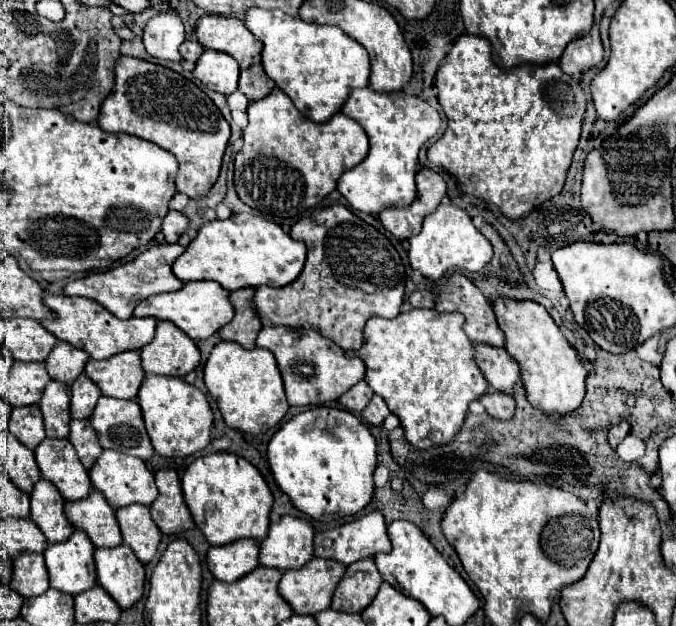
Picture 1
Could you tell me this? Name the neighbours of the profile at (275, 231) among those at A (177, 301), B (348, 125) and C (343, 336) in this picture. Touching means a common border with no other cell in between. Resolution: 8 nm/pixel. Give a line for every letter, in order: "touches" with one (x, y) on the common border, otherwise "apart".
A: touches (209, 280)
B: touches (262, 216)
C: touches (300, 270)

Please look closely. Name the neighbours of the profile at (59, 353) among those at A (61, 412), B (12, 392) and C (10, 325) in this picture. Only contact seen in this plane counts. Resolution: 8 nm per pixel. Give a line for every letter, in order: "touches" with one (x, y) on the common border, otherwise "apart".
A: touches (60, 381)
B: touches (47, 371)
C: touches (50, 352)

